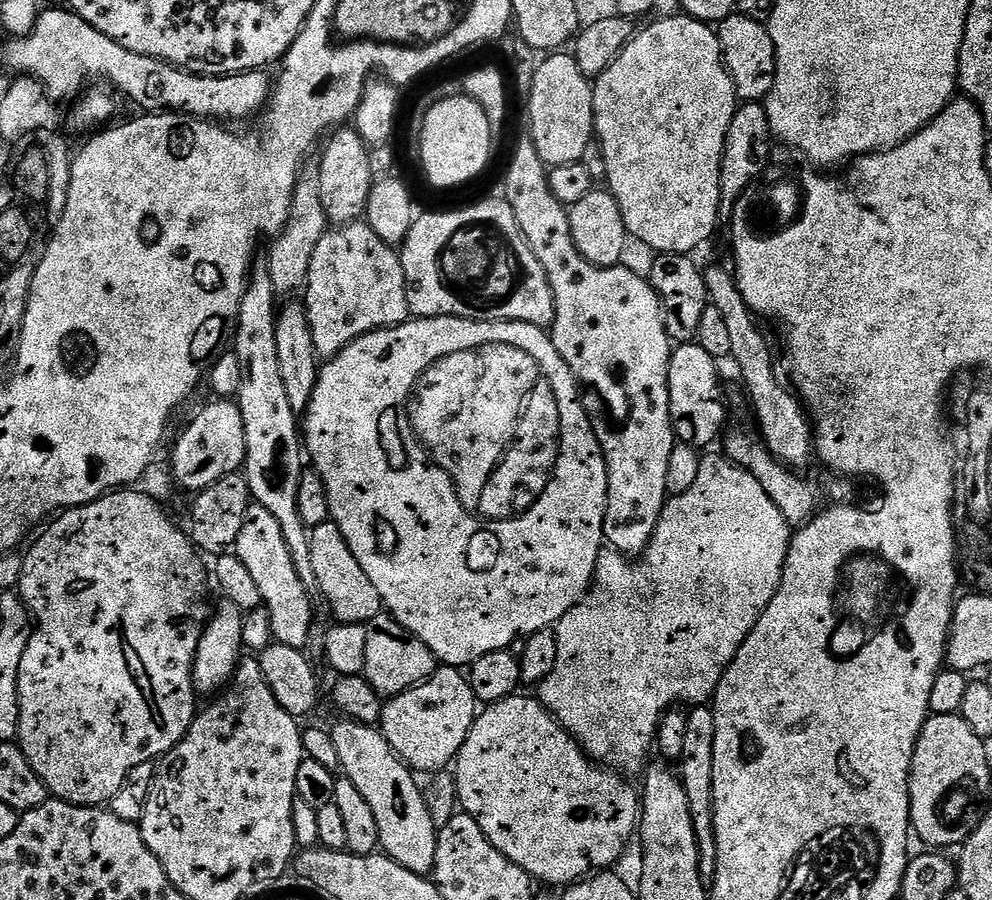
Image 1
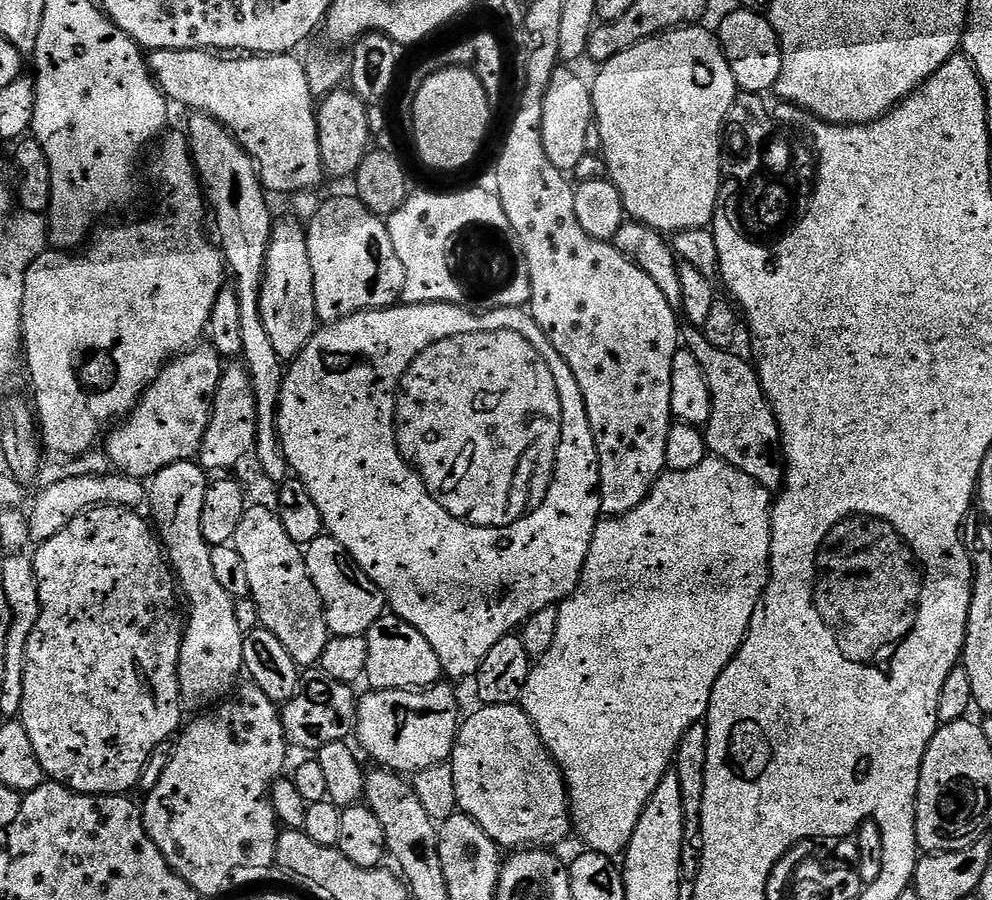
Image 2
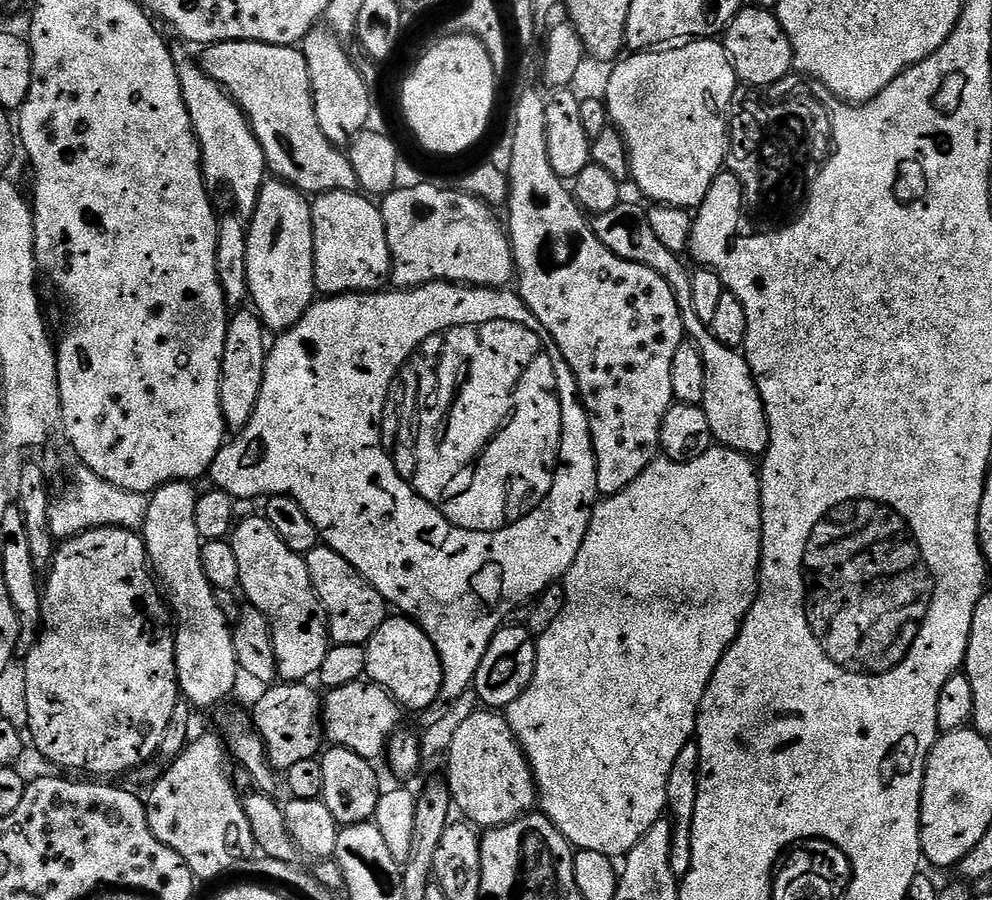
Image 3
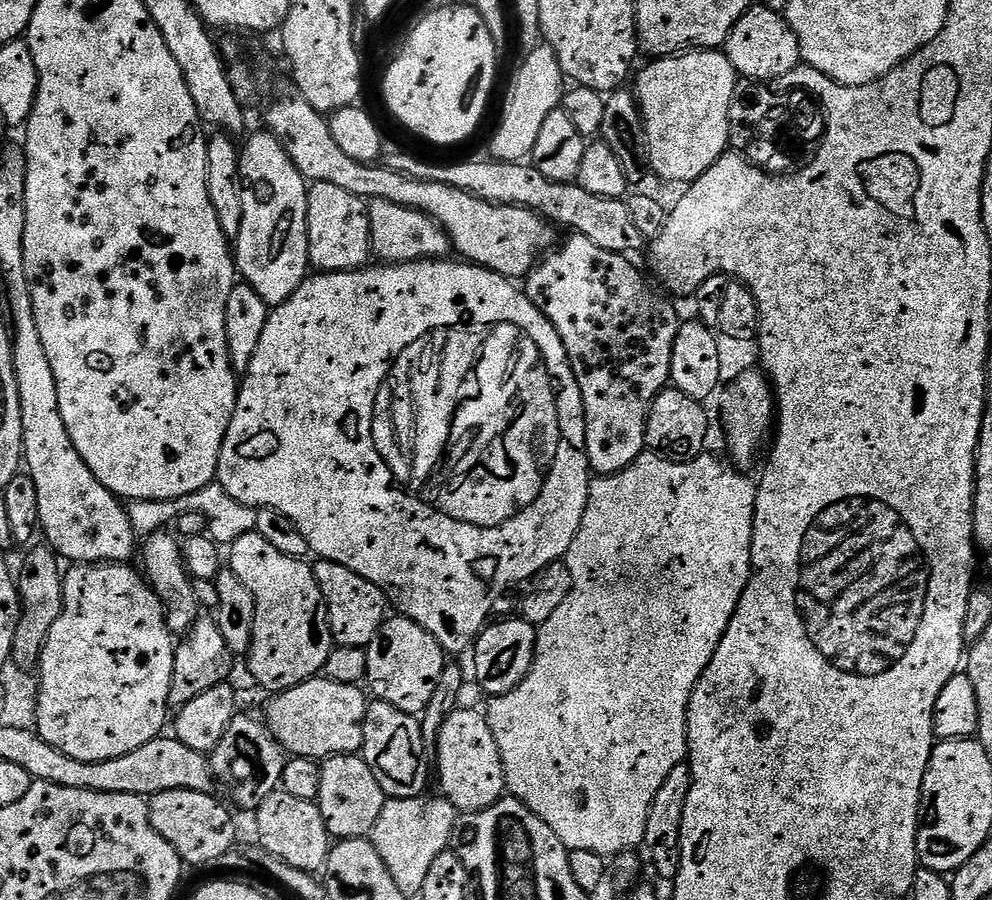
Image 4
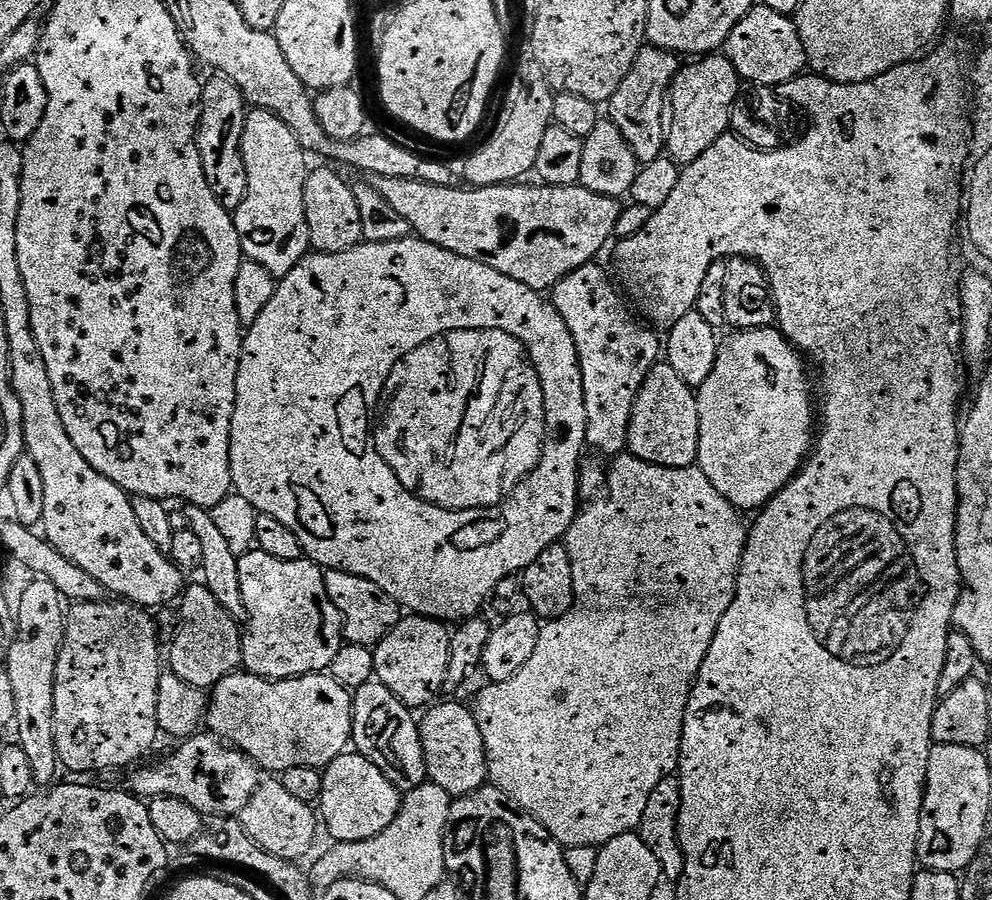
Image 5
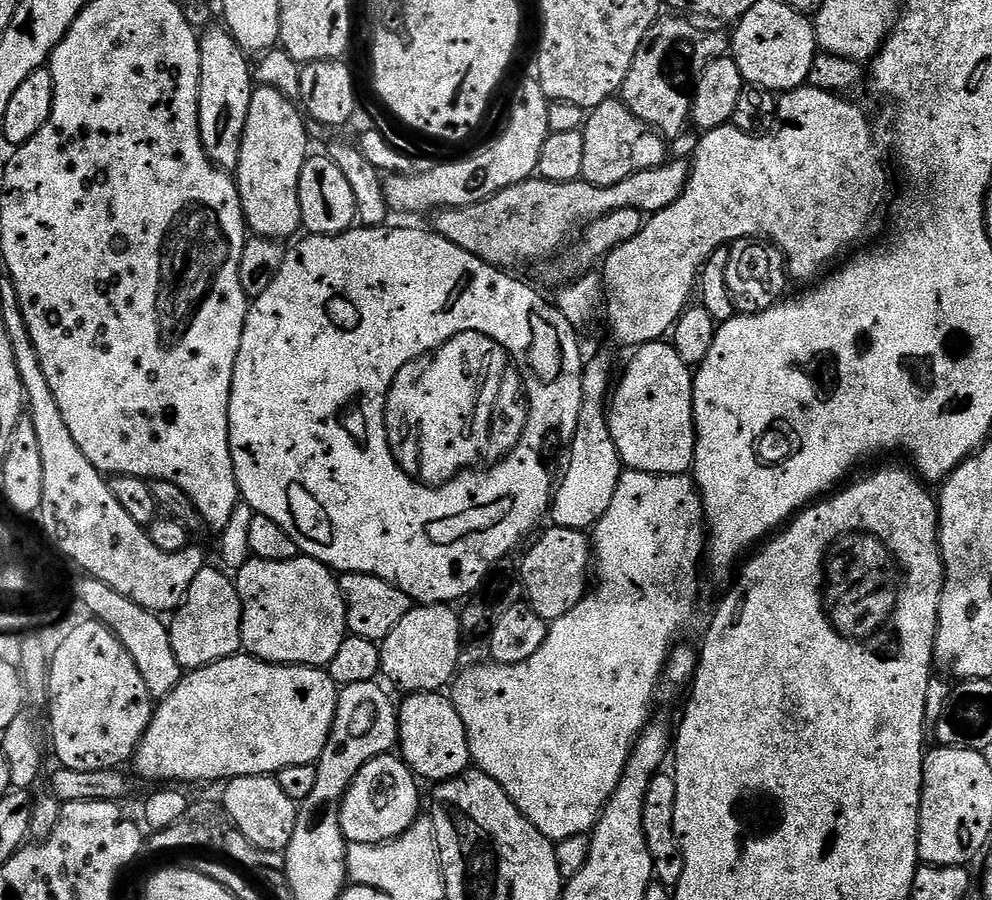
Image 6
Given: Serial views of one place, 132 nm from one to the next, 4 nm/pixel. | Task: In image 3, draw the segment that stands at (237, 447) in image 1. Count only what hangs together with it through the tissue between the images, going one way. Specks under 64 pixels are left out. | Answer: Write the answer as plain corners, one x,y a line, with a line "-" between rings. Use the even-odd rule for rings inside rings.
236,310
231,313
226,330
224,357
220,363
220,405
224,415
224,423
229,429
239,430
250,422
254,414
254,406
258,406
258,394
262,390
264,367
270,347
264,341
266,329
255,311

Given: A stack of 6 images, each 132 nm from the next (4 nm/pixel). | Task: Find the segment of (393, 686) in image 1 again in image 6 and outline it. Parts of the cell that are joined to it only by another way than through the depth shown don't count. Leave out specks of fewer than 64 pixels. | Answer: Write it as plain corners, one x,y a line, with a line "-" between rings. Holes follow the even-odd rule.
447,604
412,607
406,618
402,618
402,622
398,622
398,626
394,626
394,630
390,630
388,637
380,644
380,671
383,679
397,684
404,694
447,689
461,667
460,639
460,614
455,607

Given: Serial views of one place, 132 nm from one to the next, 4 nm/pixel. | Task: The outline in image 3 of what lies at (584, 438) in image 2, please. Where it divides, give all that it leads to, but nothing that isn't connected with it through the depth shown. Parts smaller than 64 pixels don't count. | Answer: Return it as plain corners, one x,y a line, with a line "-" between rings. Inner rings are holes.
437,280
434,284
421,284
419,288
405,288
403,290
381,290
378,292
345,292
343,296
329,296
317,299
306,310
306,314
295,326
286,332
279,333
271,341
266,366
264,367
264,377
262,378
262,390
258,394
258,406
254,406
254,414
250,422
244,428
231,437
230,442
225,443
224,447
214,458
210,480
215,487
221,488
224,492
229,492
236,500
254,500
270,496
289,496
294,498
306,510
306,518
314,522
318,530
321,541
327,547
333,548
378,594
382,594
384,601
391,606
397,613
403,614
409,620
413,620
422,631
428,635
430,642
434,642
434,650
438,650
438,658
442,662
442,674
444,675
444,685
440,691
440,697
424,709
419,717
420,724
424,728
436,728
452,712
452,703
460,700
464,695
469,695
473,687
478,666
482,666
482,658
486,658
486,650
494,638
494,634
502,627
505,627
508,615
515,610
519,604
527,605
533,598
540,596
543,592
553,587
557,582
563,581
567,576
570,566
574,566
574,558
578,558
578,550
582,550
582,542
586,538
586,530
590,526
592,509
598,503
600,491
598,490
598,470
596,469
596,455
594,454
594,442
592,441
592,431
590,430
590,417
588,411
584,409
584,404
580,401
580,391
578,382
574,378
574,370
562,358
562,350
558,346
549,343
546,348
546,360
550,365
551,379
556,381
556,397
560,403
560,421
562,422
562,434
560,435
560,459
556,469
556,477
546,494
546,498
538,505
529,516
523,516
518,522
509,524
507,528
500,528
496,532
471,532
465,528
454,528
440,511
430,502
426,502
418,495
413,488
405,482
398,474
394,466
391,455
386,451
386,441
382,435
382,421
384,419
384,408
388,404
388,391
396,381
396,375
400,369
408,363
408,359
415,354
416,348
426,338
430,338
439,332
445,332
447,328
464,328
467,324
475,322
485,324
486,322
506,322
507,324
517,324
526,326
534,330
534,334
543,337
545,335
542,322
534,318
534,314
526,306
519,294
503,288
474,288
470,284
450,284
446,280

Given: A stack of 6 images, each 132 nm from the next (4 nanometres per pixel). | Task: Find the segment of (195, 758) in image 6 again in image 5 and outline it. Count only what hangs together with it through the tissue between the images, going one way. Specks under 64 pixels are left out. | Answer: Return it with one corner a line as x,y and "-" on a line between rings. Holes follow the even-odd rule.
237,670
211,689
206,728
247,754
265,773
282,774
294,766
323,770
349,747
352,698
353,693
338,686
330,674
268,680

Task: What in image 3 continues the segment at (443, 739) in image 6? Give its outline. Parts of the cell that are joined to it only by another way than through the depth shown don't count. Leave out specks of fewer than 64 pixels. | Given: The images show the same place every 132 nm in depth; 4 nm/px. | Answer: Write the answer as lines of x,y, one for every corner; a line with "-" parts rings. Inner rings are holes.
479,710
480,712
472,712
460,725
456,728
456,733
452,736
452,741
448,744
448,772
446,771
446,779
448,789
452,795
452,803
457,809
464,811
463,819
471,822
473,825
479,826
481,829
497,828
503,824
508,824
511,820
517,820
519,816
527,816
537,807
538,797
536,795
536,780
532,777
532,767
528,765
528,759
524,756
522,746
516,740
514,730
510,730
507,715
501,714
496,710

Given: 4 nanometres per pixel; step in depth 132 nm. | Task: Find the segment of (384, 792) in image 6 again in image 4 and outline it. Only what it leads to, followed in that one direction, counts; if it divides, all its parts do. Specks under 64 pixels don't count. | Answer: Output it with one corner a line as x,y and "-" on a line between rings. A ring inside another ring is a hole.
360,754
329,756
321,763
320,769
322,770
322,790
318,790
315,803
320,806
320,813
326,822
329,837
337,841
367,837
378,822
378,814
382,814
382,806
386,799
382,786
378,786
378,778
374,778
374,770
370,770
370,766

